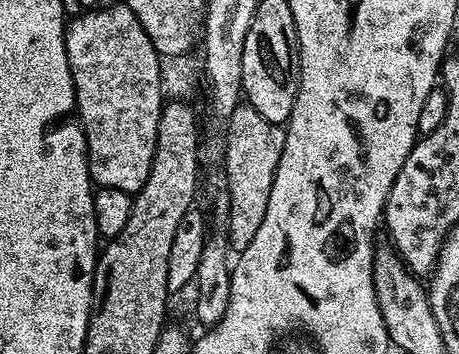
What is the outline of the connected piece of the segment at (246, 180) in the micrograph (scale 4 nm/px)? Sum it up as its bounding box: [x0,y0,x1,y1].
[223,102,285,254]

